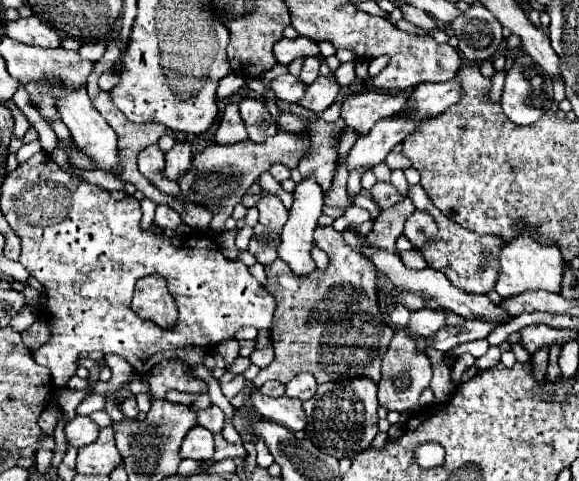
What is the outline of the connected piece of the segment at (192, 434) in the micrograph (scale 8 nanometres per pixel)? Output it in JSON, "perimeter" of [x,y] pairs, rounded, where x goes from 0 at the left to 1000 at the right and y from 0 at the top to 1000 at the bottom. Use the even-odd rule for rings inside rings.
{"perimeter":[[[337,886],[326,894],[320,906],[320,919],[313,923],[313,952],[330,952],[330,956],[361,956],[368,948],[368,898]]]}

